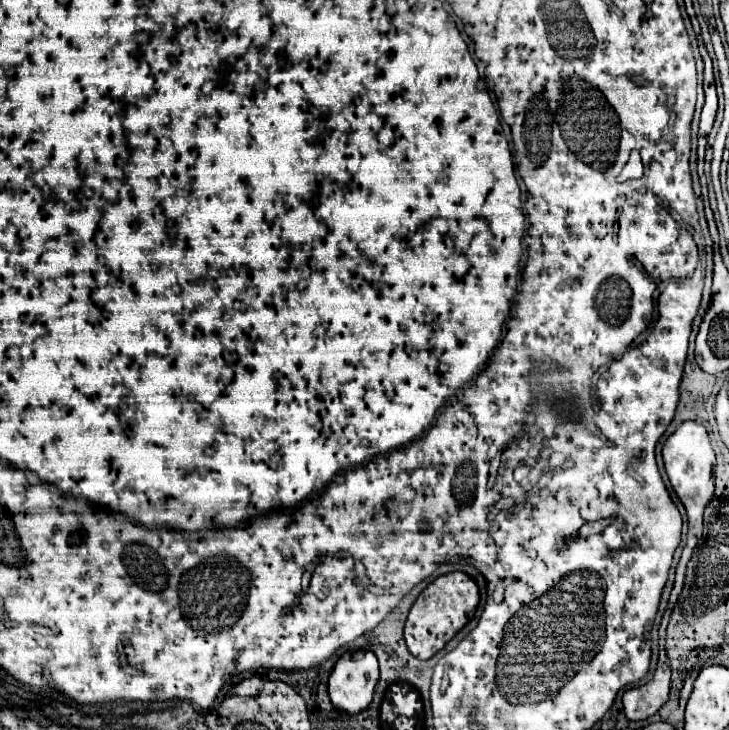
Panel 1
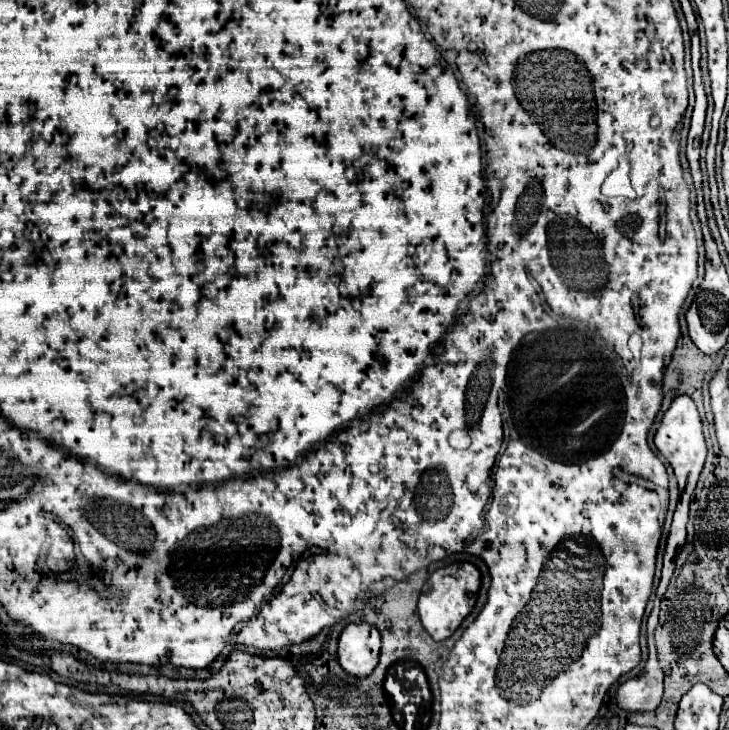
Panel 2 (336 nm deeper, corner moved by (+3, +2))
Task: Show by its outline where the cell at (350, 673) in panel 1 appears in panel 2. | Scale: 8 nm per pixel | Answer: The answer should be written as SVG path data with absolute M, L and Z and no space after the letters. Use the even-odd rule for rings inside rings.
M350 623L344 627L338 643L338 661L346 673L366 677L378 663L380 631L370 623Z

